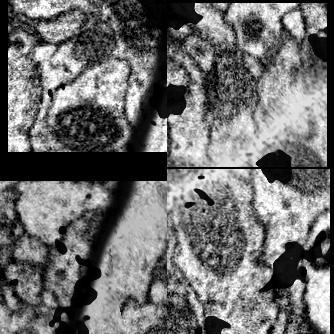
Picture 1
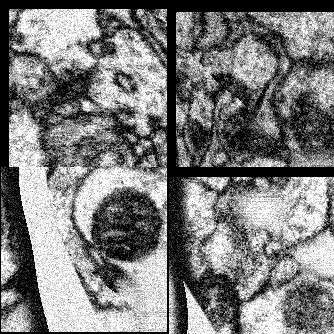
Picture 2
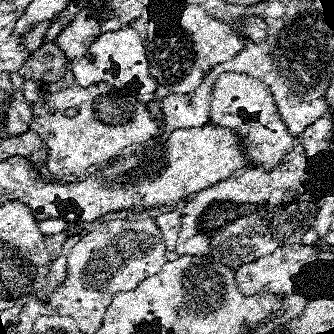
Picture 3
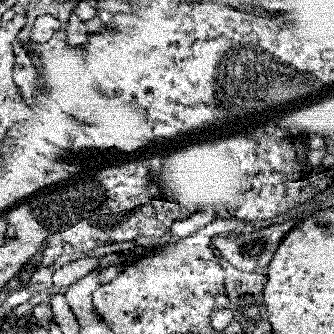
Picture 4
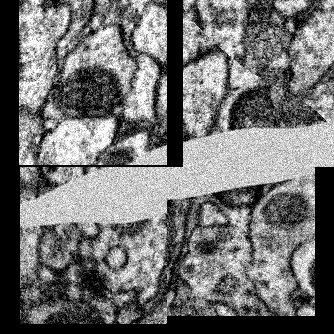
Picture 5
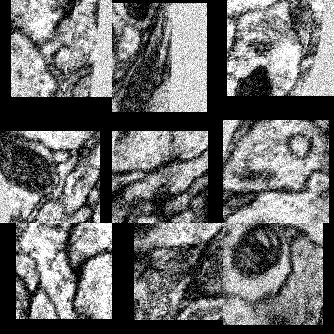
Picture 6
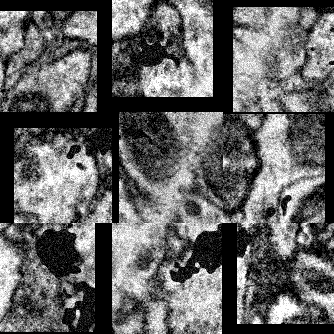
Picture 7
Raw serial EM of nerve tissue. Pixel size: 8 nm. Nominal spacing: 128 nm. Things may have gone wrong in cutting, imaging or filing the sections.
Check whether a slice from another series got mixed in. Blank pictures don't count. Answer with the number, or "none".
4

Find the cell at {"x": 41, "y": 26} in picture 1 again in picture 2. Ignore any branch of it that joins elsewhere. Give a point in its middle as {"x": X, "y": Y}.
{"x": 216, "y": 34}

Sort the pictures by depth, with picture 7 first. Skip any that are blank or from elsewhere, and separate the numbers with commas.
7, 2, 6, 5, 3, 1

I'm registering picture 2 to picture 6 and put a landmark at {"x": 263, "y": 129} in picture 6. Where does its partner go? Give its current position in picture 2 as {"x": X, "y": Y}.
{"x": 161, "y": 85}

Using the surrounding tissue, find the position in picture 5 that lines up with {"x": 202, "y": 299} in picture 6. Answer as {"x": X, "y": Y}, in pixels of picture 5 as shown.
{"x": 254, "y": 88}

